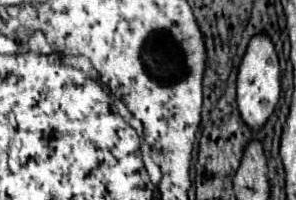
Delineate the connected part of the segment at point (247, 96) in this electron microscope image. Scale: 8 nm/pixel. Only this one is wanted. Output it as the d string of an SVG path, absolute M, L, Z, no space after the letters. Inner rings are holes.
M256 35L252 37L248 51L240 63L238 71L238 83L236 83L236 93L238 93L238 109L242 121L252 129L258 131L268 117L274 113L278 99L280 99L280 65L278 65L278 55L274 51L272 41L266 35Z

